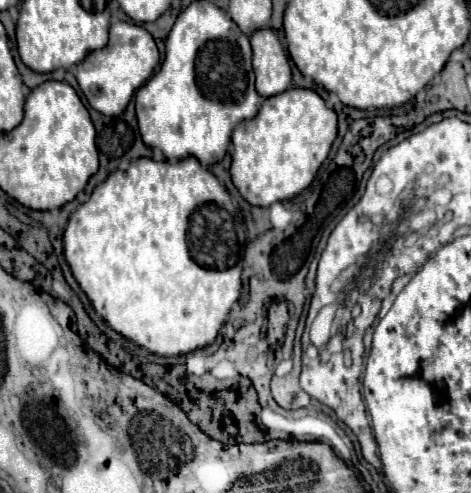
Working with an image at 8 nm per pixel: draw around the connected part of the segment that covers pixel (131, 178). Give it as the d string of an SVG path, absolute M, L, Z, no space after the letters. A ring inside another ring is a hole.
M194 156L176 164L166 160L156 162L152 158L138 158L126 170L116 170L102 184L98 184L90 200L70 216L64 230L64 256L94 310L108 322L110 328L152 354L188 354L216 340L216 334L226 322L232 304L236 304L240 298L242 268L232 268L242 264L238 256L236 218L230 216L226 208L232 208L228 190Z

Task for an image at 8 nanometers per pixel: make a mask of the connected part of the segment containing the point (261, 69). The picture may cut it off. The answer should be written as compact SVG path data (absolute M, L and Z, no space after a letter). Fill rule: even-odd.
M270 28L256 30L252 36L252 66L256 74L256 90L262 96L274 96L290 88L292 72L276 34Z

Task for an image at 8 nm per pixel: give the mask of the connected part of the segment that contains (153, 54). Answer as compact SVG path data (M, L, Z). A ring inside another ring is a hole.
M114 22L110 26L108 42L118 44L110 44L102 50L96 50L86 60L82 60L76 66L76 80L94 110L104 116L118 116L130 104L134 92L154 74L156 66L160 64L160 52L152 34L132 22Z

